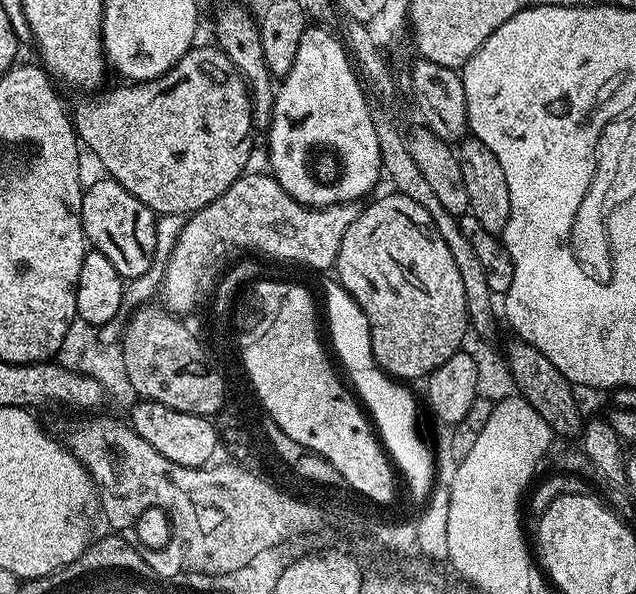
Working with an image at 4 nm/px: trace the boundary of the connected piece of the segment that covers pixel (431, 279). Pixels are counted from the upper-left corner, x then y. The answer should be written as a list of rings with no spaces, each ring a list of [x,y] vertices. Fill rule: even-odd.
[[[391,195],[374,201],[361,211],[358,218],[354,218],[354,222],[350,222],[350,230],[346,230],[336,255],[334,276],[366,316],[376,363],[388,376],[409,382],[419,376],[431,376],[442,362],[461,351],[470,332],[470,321],[462,274],[458,274],[454,257],[450,255],[446,242],[442,242],[442,234],[438,234],[430,214],[410,198]]]

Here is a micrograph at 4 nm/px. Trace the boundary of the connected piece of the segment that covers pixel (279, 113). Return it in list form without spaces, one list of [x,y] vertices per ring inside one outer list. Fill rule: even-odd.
[[[305,27],[293,68],[276,92],[272,123],[266,132],[268,156],[272,159],[271,175],[300,204],[309,206],[357,201],[358,196],[370,191],[376,179],[382,176],[374,112],[368,109],[369,97],[341,37],[337,36],[331,36],[324,28]]]

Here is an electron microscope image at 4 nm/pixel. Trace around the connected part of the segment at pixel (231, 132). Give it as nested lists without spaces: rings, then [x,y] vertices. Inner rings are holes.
[[[193,46],[189,48],[188,53],[169,72],[162,74],[156,80],[132,82],[124,87],[128,88],[112,88],[109,92],[81,91],[84,93],[73,104],[70,104],[72,127],[76,130],[79,143],[85,149],[88,147],[100,159],[101,166],[108,171],[105,173],[111,179],[117,180],[130,194],[134,194],[134,198],[138,198],[138,202],[142,202],[147,208],[151,208],[153,213],[159,214],[161,217],[187,217],[189,214],[198,211],[199,208],[204,208],[210,202],[217,200],[237,178],[245,175],[247,168],[244,167],[248,164],[248,151],[251,150],[252,144],[244,139],[251,132],[254,132],[252,103],[248,94],[248,85],[241,80],[240,73],[237,72],[236,67],[231,64],[227,56],[220,51],[219,47],[199,48],[199,46]]]

